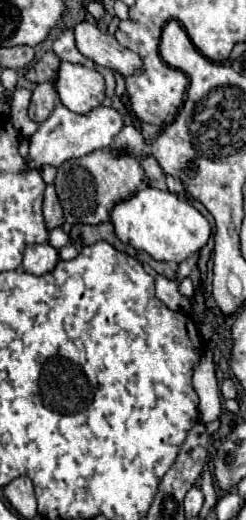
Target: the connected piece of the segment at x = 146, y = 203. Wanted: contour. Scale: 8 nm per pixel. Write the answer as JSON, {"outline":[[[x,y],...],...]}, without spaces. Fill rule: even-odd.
{"outline":[[[141,186],[131,198],[117,202],[111,210],[111,224],[121,242],[151,254],[155,260],[175,264],[183,262],[193,252],[199,252],[211,236],[209,220],[193,204],[173,192],[151,186]]]}

